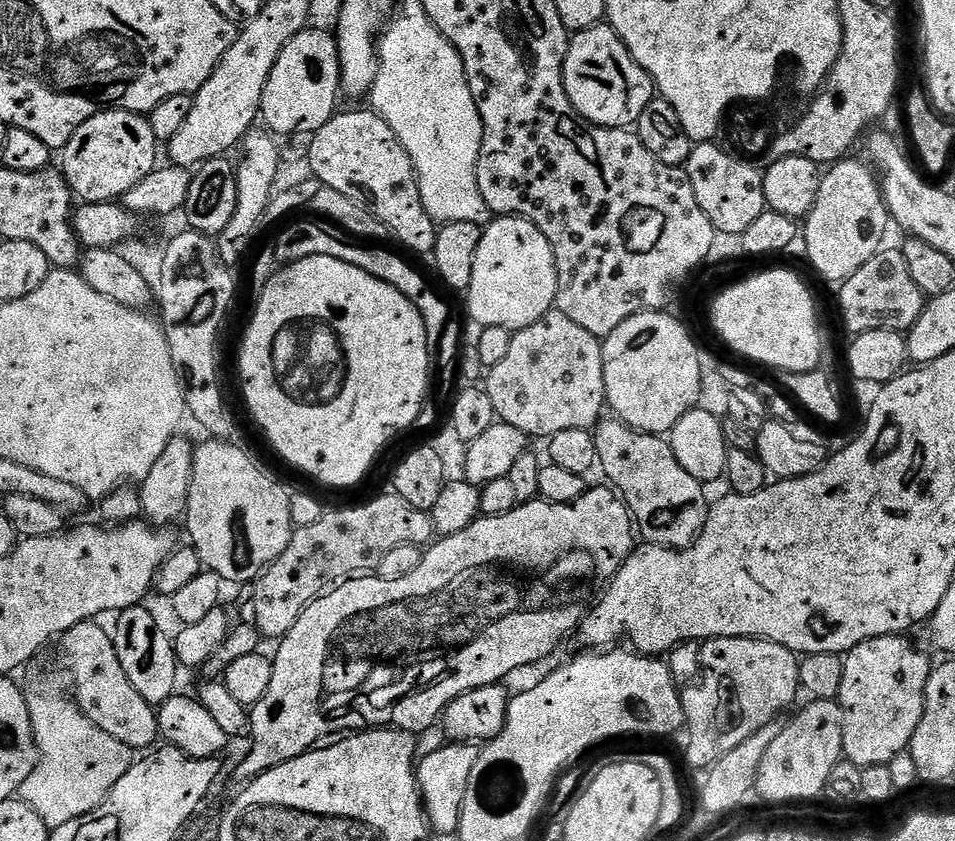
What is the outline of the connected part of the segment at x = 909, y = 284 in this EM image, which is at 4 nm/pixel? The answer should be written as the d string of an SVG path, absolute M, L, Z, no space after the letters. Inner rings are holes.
M891 246L885 247L866 266L859 268L853 276L839 285L840 312L844 315L844 324L852 334L889 328L895 332L907 333L908 329L918 322L922 314L926 297L918 290L918 282L914 282L910 274L910 266L906 262L903 251L896 252Z

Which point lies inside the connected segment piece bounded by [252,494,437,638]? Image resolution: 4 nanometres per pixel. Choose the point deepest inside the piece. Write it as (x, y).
(342, 545)

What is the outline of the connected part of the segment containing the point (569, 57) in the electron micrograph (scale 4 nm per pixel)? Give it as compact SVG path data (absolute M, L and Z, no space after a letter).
M604 22L575 33L569 39L564 59L564 85L574 110L591 124L603 128L631 129L642 118L642 110L646 110L657 95L652 76L638 66L620 35Z

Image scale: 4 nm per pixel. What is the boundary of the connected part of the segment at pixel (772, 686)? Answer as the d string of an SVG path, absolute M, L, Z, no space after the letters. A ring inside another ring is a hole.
M735 636L734 638L718 638L717 640L703 641L700 649L700 667L702 669L702 679L699 681L700 688L692 688L689 692L683 693L684 698L684 714L686 717L686 733L688 732L688 760L696 768L701 770L707 769L716 763L716 759L724 756L730 750L734 750L734 746L742 746L742 742L746 742L746 738L750 738L750 734L754 734L754 730L762 730L762 726L766 726L766 722L777 719L792 703L796 700L796 695L801 695L800 686L800 660L797 653L792 652L786 646L775 644L772 640L762 640L755 636Z

